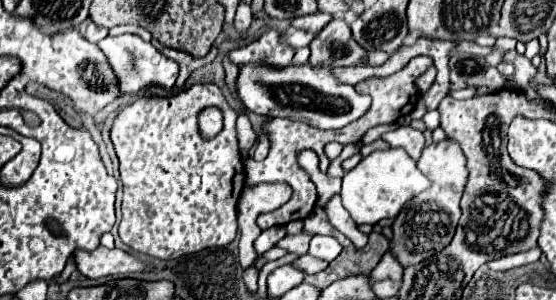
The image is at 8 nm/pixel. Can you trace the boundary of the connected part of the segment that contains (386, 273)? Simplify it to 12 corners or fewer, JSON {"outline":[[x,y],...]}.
{"outline":[[385,252],[373,268],[371,280],[401,280],[403,266],[393,252]]}

